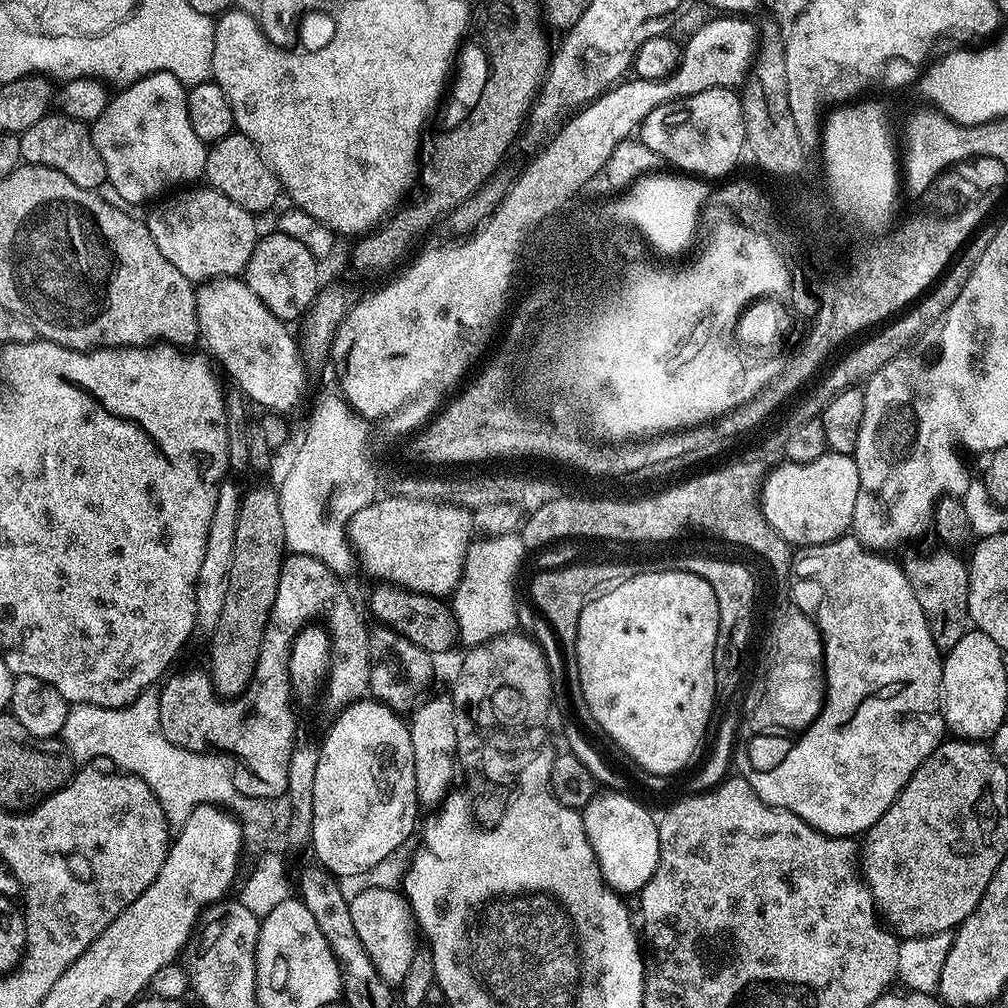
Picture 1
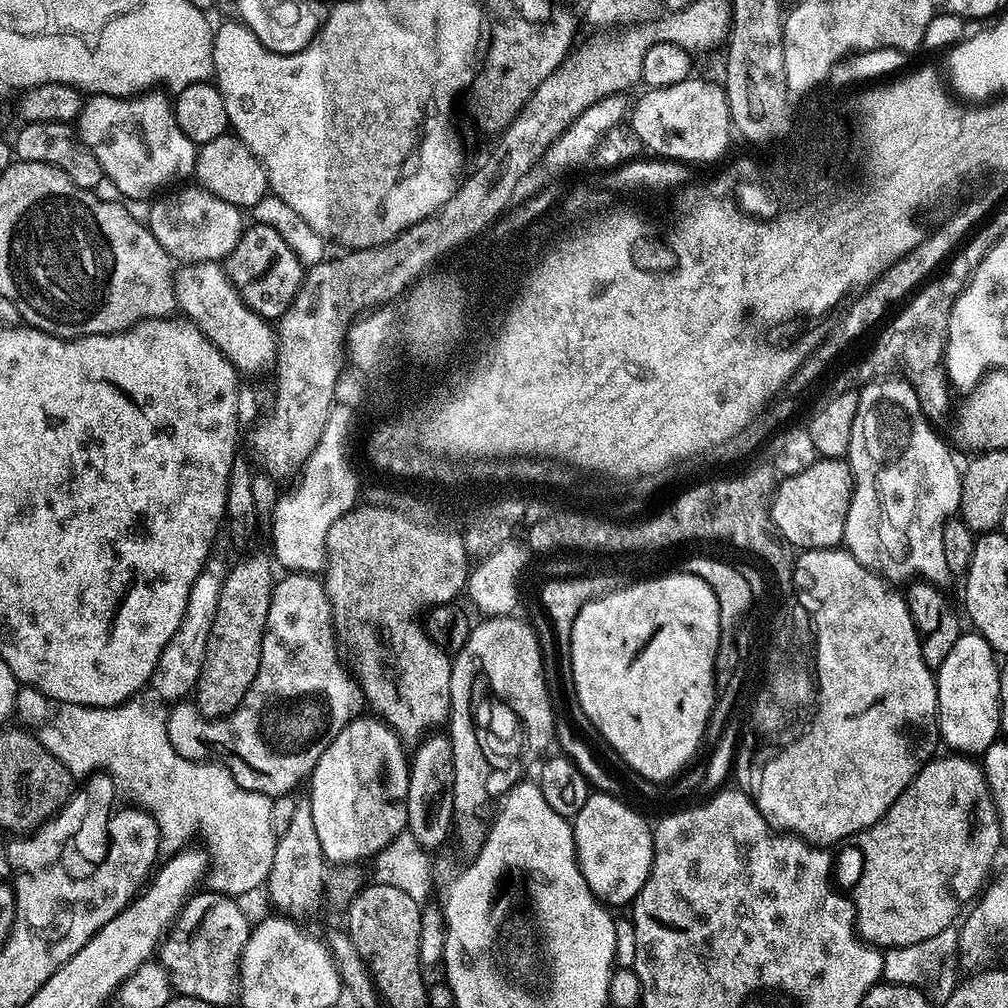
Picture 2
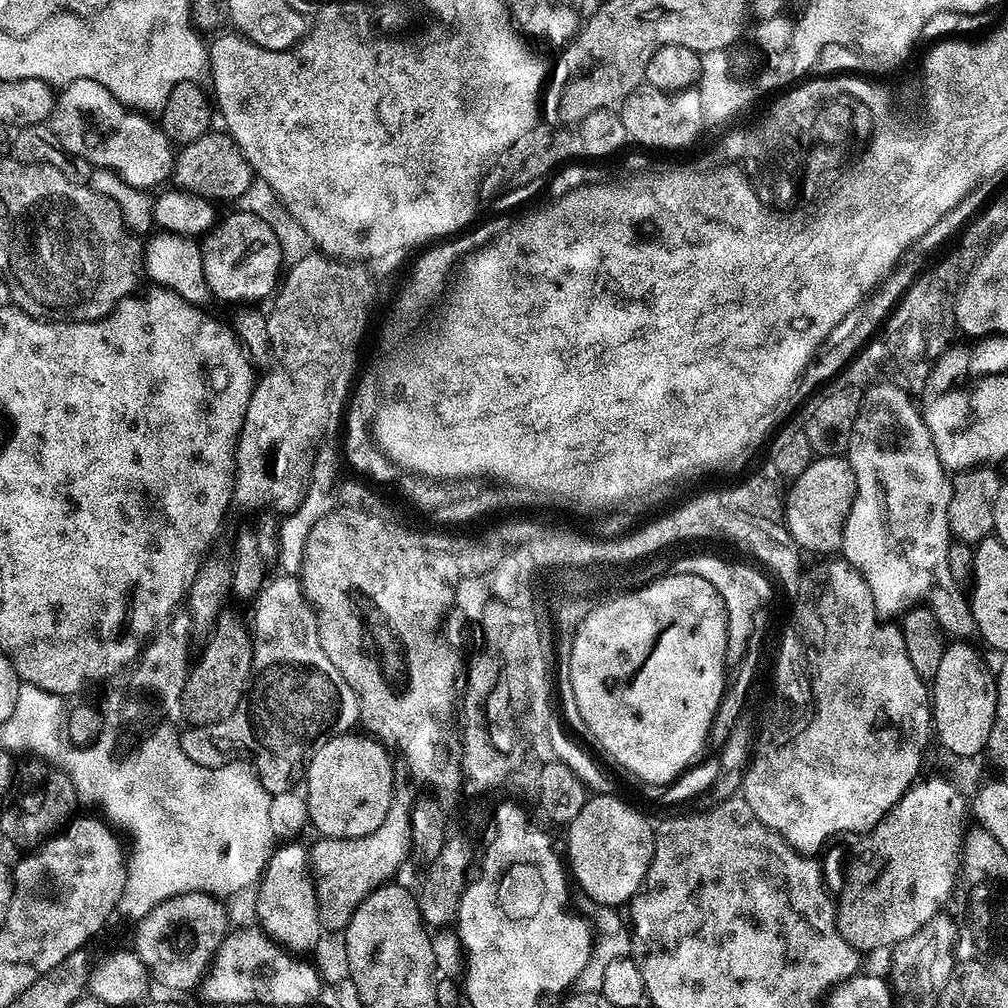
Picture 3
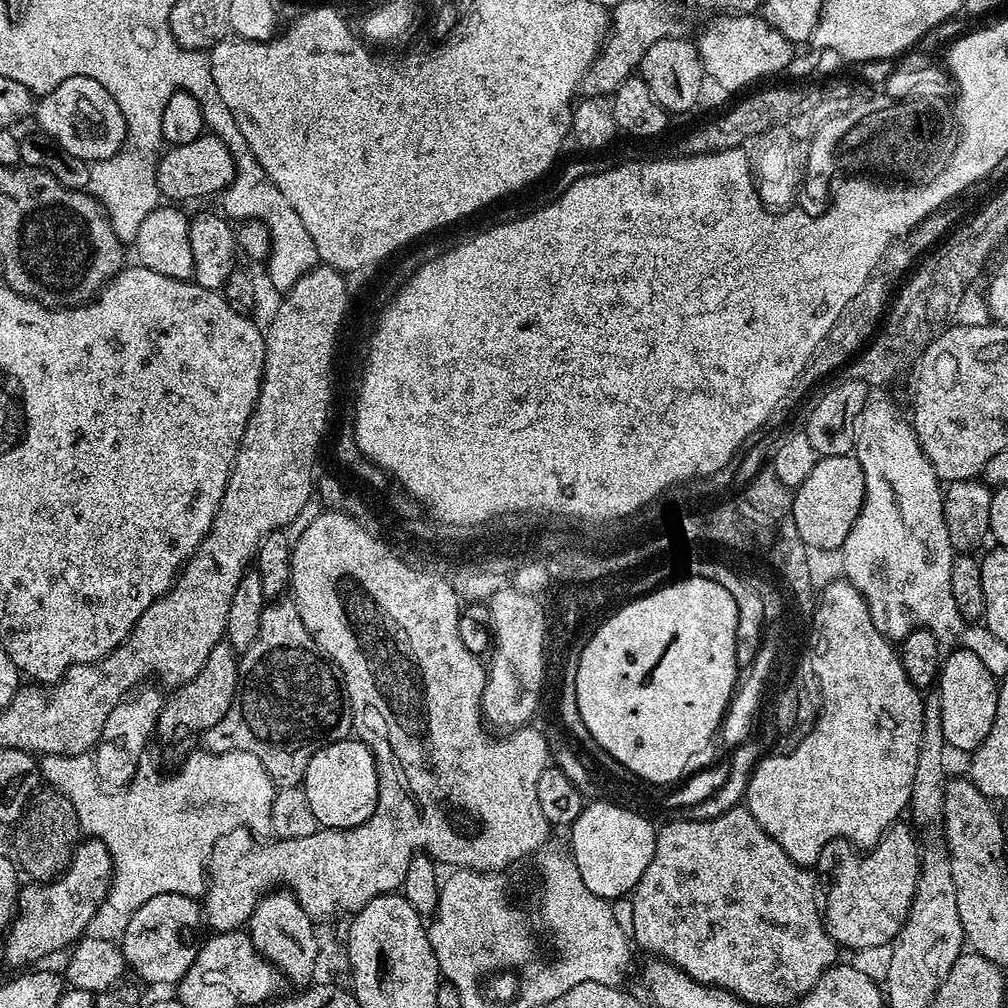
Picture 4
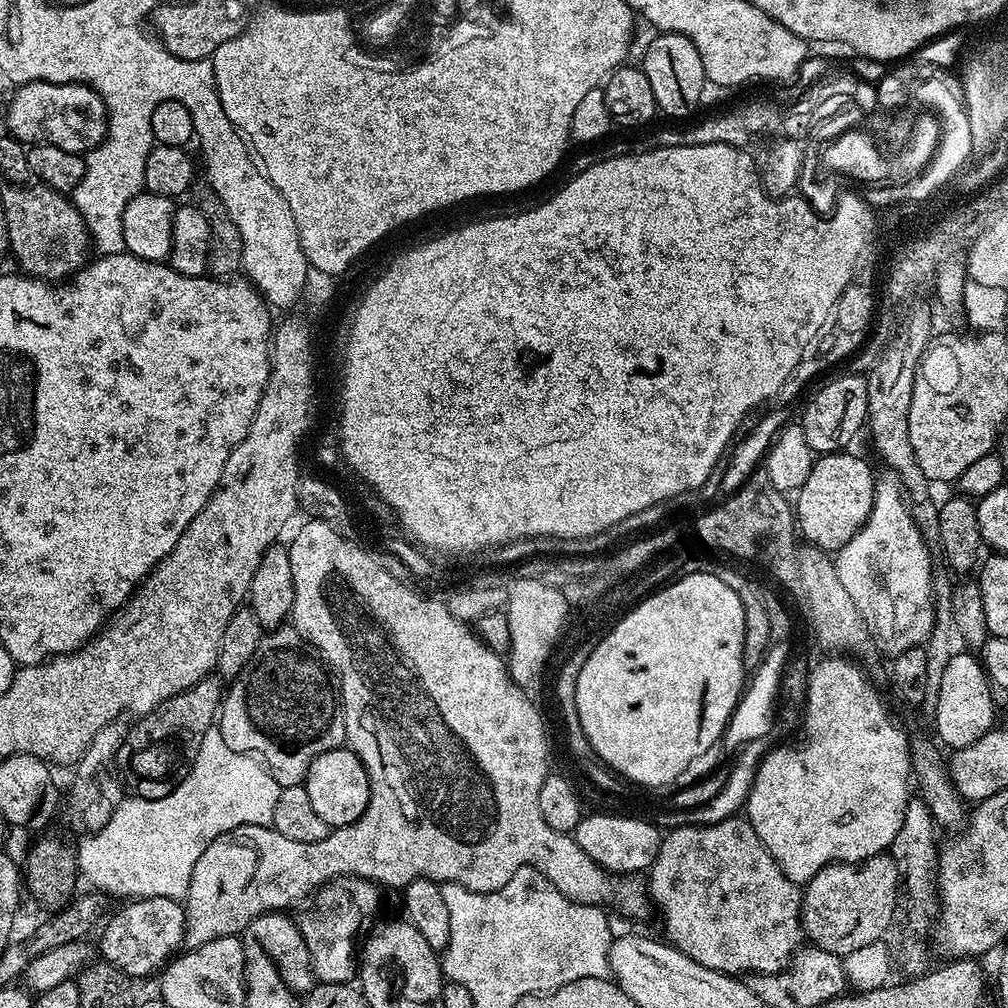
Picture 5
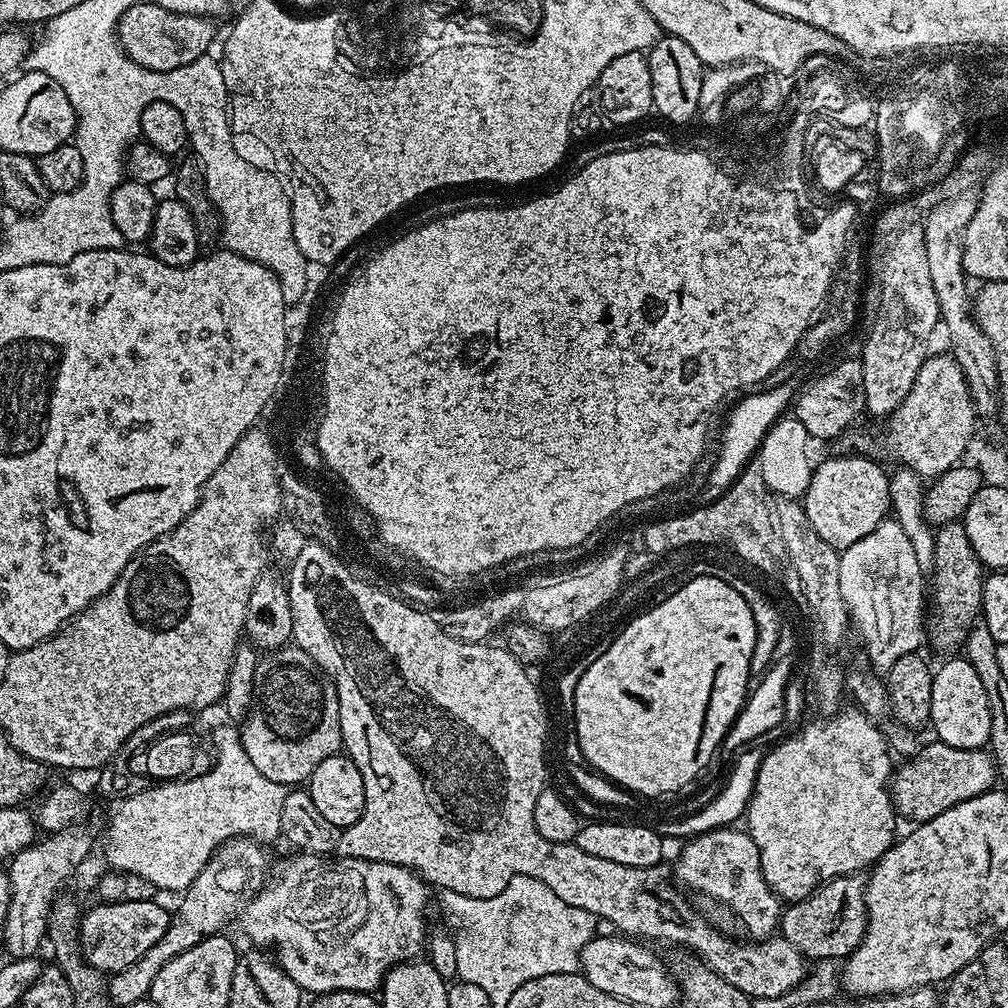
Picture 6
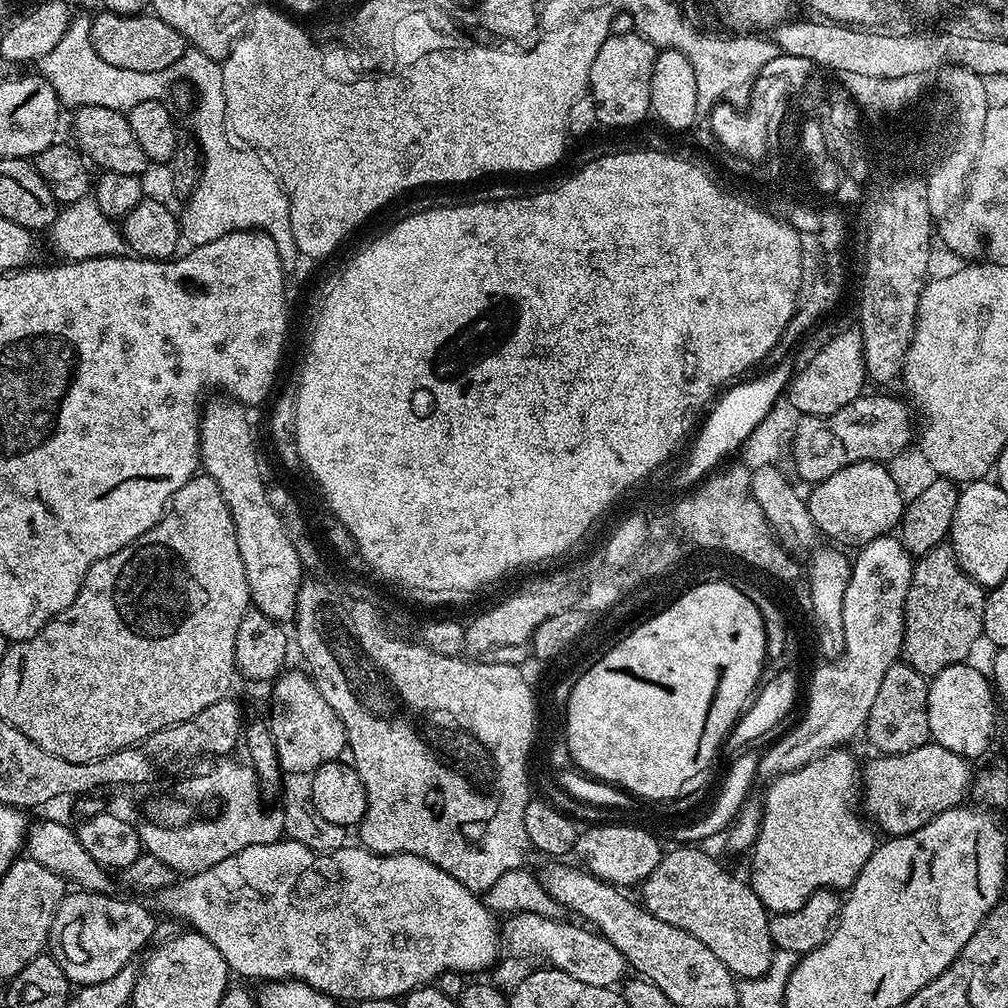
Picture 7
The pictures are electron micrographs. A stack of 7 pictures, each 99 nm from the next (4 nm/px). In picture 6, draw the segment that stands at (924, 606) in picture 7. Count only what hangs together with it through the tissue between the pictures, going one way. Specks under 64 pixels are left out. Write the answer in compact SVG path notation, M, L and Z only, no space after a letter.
M953 522L941 524L936 528L936 545L934 546L934 566L936 567L930 577L930 608L936 611L936 621L929 623L926 636L936 648L956 648L963 645L973 624L977 623L984 603L984 581L986 569L980 563L978 554L974 554L974 546L970 546L970 538L966 538L963 523Z

